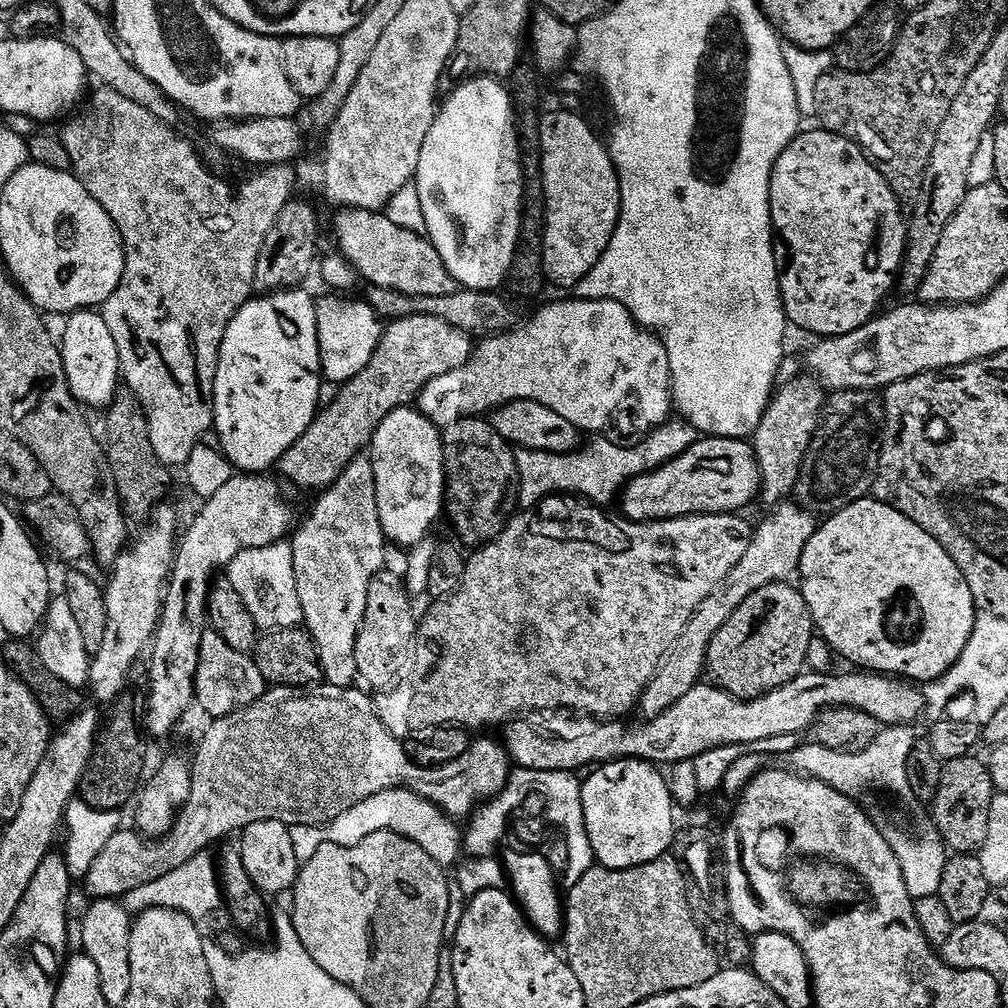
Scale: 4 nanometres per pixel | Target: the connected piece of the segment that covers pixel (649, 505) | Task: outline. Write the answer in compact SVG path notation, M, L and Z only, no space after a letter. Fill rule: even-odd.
M697 439L682 455L628 481L622 492L624 512L628 515L625 517L632 522L651 522L676 520L679 516L736 514L762 492L762 468L747 439L707 439Z

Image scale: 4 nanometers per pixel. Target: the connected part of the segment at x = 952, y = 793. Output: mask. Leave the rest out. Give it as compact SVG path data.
M967 755L943 765L940 787L936 789L936 819L945 841L961 840L964 844L980 846L987 836L990 823L991 800L994 795L991 774L986 766Z

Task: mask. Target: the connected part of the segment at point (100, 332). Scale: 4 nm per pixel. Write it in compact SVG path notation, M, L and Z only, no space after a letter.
M80 309L69 315L66 336L62 338L62 354L72 396L96 410L106 411L113 405L119 393L118 380L120 378L121 381L122 372L120 376L120 346L116 334L99 312L101 311L95 309Z

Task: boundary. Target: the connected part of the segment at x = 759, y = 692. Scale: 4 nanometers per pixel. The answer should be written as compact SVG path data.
M780 582L767 584L746 598L746 602L742 602L742 606L730 614L722 630L716 632L712 648L708 651L707 679L715 687L723 688L740 700L757 700L759 696L766 696L775 688L786 686L805 671L804 663L812 648L812 632L814 636L814 612L809 597L799 587L793 592L782 592Z

